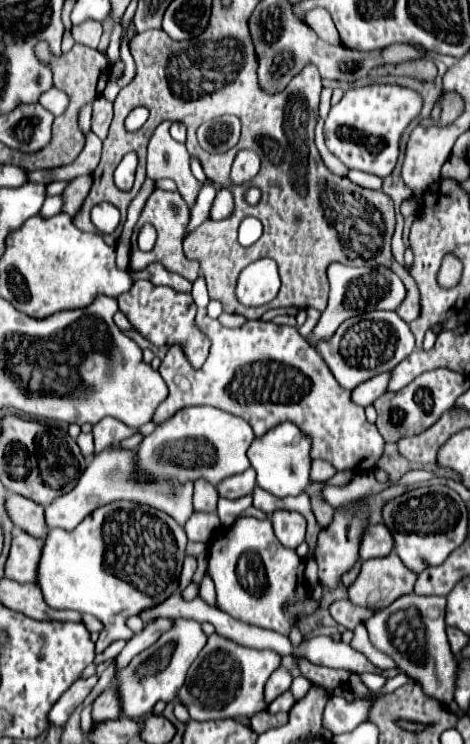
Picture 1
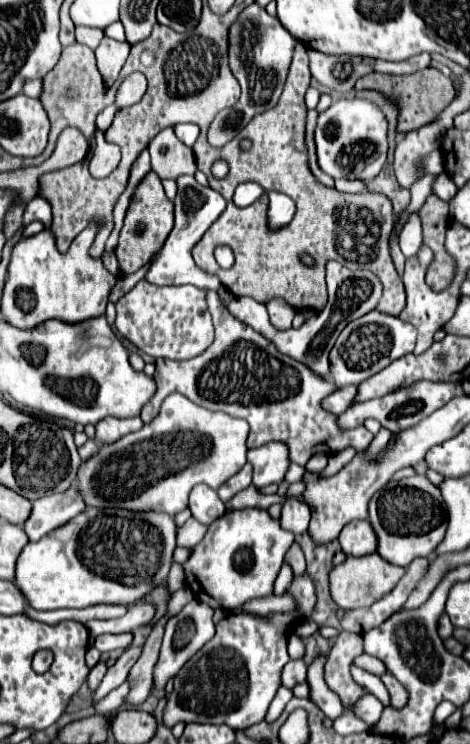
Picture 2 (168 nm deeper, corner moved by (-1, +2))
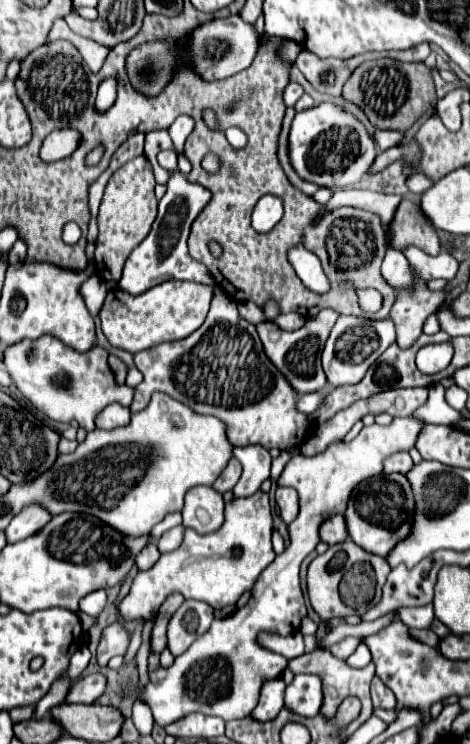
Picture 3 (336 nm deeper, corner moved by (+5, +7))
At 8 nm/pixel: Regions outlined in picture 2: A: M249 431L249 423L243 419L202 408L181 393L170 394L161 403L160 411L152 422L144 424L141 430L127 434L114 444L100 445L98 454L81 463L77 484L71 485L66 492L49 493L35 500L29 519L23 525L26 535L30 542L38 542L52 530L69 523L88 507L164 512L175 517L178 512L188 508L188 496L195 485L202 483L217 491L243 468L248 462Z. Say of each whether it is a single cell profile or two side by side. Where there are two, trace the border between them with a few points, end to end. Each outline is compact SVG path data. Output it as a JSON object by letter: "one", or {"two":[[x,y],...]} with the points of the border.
{"A":{"two":[[77,484],[77,489],[88,506]]}}

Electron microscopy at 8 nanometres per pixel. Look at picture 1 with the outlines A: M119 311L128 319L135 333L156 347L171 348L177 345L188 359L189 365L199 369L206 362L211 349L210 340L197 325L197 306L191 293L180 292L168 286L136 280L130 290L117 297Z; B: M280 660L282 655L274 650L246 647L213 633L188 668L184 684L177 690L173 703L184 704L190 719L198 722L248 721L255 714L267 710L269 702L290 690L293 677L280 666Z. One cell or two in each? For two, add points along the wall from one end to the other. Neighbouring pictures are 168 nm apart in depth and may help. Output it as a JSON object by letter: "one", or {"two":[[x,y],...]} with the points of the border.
{"A":"one","B":{"two":[[279,665],[264,684],[264,699],[268,703]]}}

